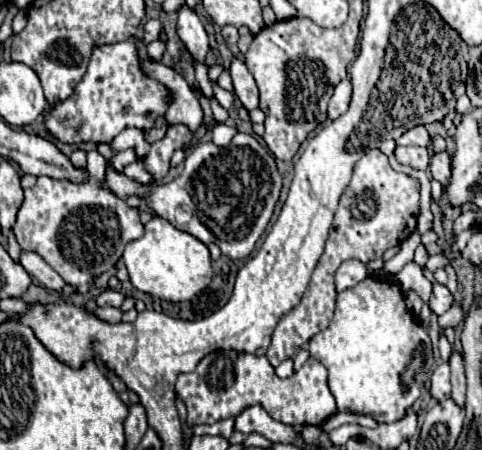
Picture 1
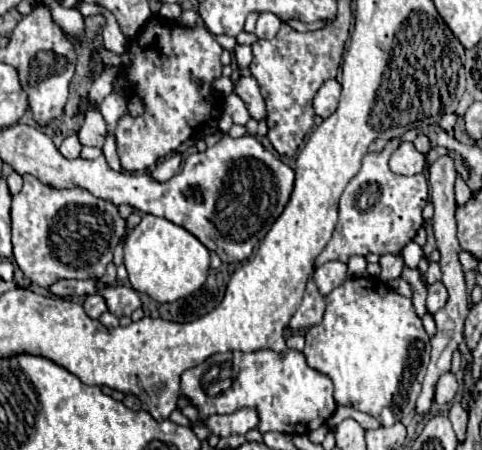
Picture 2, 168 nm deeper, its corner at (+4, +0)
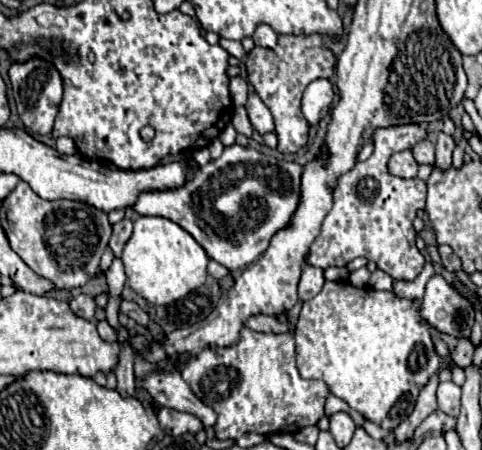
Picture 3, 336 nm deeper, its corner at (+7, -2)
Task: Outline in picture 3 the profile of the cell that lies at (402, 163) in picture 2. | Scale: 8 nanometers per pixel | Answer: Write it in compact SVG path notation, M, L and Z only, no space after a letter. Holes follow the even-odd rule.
M404 150L404 152L394 154L388 162L388 172L394 176L400 176L400 178L414 178L418 172L418 164L416 164L412 152Z

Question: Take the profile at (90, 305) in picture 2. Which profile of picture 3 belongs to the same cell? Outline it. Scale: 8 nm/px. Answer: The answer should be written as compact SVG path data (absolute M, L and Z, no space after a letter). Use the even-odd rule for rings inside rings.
M78 294L78 296L74 296L68 304L70 304L70 310L72 310L78 318L84 318L84 320L92 320L92 318L94 318L96 302L94 302L92 296L88 296L88 294Z

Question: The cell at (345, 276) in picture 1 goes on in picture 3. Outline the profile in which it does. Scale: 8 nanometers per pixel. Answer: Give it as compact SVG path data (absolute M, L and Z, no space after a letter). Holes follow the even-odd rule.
M306 264L302 270L302 276L300 276L300 282L298 282L298 298L302 302L314 298L320 292L322 284L324 284L322 268L314 268L314 266Z

